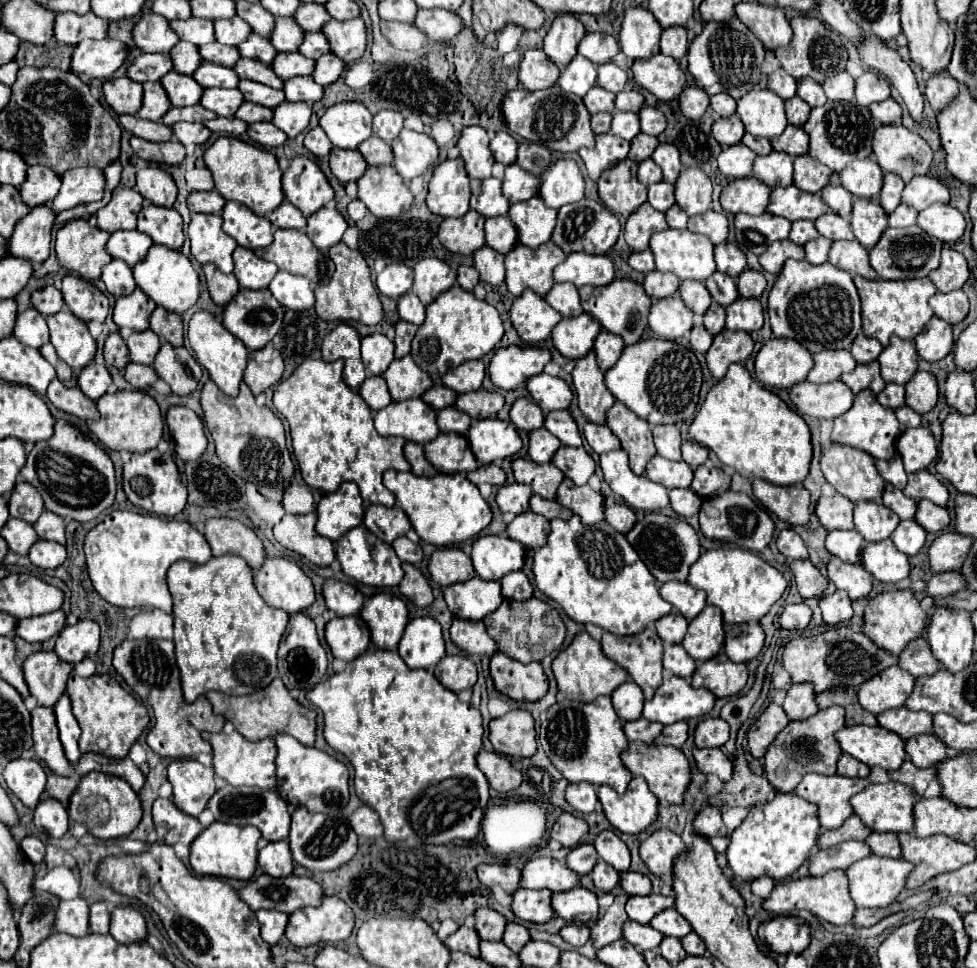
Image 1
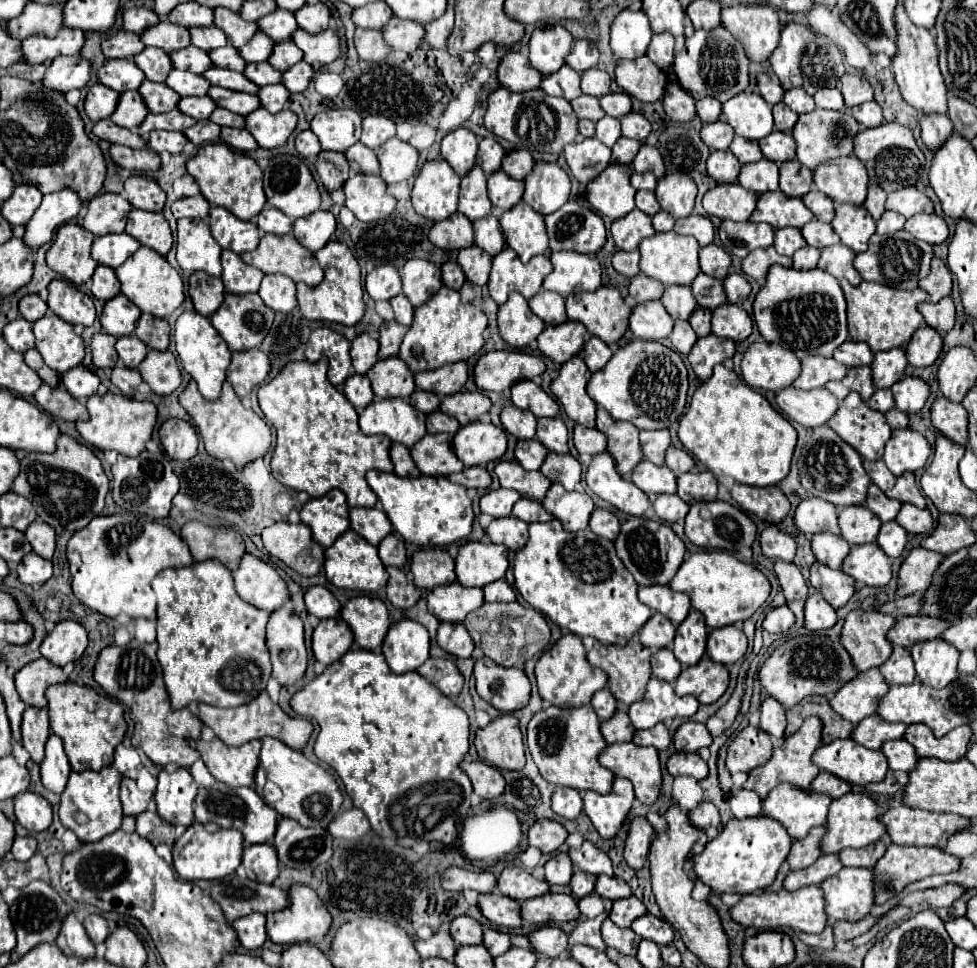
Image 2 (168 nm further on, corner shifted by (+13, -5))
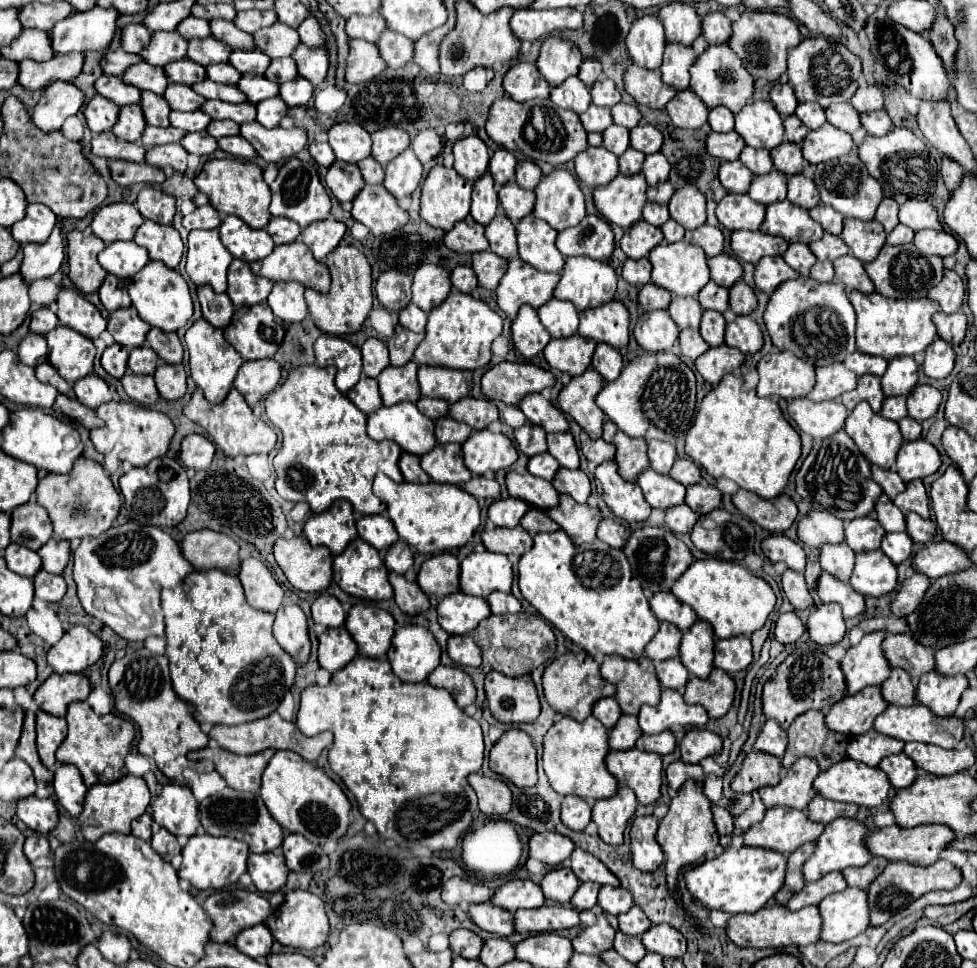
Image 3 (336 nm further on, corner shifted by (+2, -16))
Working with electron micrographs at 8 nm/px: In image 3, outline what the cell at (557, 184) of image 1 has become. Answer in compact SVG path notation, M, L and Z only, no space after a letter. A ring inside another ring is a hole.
M558 168L540 180L534 216L556 230L576 226L586 216L584 194L568 170Z

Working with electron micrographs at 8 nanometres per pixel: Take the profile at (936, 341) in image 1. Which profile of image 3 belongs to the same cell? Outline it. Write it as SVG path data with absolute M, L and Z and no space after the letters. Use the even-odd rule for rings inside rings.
M936 338L928 348L926 348L926 360L924 360L924 374L928 378L946 378L952 368L954 368L954 348L942 340Z

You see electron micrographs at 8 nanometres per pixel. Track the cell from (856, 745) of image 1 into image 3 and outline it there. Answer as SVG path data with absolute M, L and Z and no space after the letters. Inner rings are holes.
M848 758L840 760L838 764L832 764L828 770L820 772L814 780L814 788L824 798L838 800L838 802L854 802L854 804L866 806L866 808L874 808L874 806L880 806L882 802L886 802L890 798L890 790L892 790L886 780L886 774L882 774L878 766L870 768L868 764L854 762Z

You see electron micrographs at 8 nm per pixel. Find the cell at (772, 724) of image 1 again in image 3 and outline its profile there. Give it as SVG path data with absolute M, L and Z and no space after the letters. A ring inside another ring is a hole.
M752 750L746 754L742 768L732 780L732 788L736 792L754 792L762 786L776 786L782 776L780 758Z

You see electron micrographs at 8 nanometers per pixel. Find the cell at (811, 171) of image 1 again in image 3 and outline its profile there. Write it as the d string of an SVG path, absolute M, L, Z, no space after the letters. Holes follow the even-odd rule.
M798 174L788 178L788 200L796 206L802 206L806 210L814 208L820 204L820 196L816 190L816 184L812 178Z

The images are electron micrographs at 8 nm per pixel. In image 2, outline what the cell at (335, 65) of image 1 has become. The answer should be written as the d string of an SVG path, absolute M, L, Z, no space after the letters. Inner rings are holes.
M299 61L299 63L295 63L291 69L287 69L283 73L283 81L281 83L285 85L285 89L289 93L301 93L301 91L307 89L311 77L313 77L311 65L307 65L305 61Z

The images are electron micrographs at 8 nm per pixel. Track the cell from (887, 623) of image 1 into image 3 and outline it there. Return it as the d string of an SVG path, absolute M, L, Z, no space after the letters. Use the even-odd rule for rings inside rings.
M872 632L866 634L856 646L850 646L844 660L840 662L848 694L856 694L866 686L880 686L892 672L892 666L888 664L882 640L886 638L886 632Z

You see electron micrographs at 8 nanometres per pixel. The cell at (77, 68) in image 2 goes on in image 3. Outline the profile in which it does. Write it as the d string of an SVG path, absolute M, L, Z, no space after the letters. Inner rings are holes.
M72 82L50 84L50 88L44 90L40 102L32 108L32 120L44 132L58 130L68 116L82 108L82 104L84 92Z

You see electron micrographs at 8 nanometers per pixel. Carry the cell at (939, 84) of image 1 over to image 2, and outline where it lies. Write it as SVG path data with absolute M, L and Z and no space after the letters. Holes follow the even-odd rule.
M947 115L943 117L921 117L921 139L929 151L937 151L951 137L951 121Z

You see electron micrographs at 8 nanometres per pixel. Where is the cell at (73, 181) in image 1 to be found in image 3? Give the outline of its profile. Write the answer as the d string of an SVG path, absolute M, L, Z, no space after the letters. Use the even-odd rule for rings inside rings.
M58 218L54 232L42 244L26 244L24 246L24 260L20 264L20 274L28 284L38 278L48 278L58 272L64 260L64 238L62 238L64 218Z

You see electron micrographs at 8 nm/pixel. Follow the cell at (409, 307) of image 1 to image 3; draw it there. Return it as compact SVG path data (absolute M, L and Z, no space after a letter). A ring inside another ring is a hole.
M408 304L402 312L400 312L400 324L412 332L424 332L426 328L426 312L422 312L416 304Z

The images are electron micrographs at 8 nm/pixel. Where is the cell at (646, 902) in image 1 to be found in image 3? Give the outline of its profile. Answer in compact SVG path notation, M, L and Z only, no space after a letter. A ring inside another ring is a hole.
M632 906L626 914L620 914L618 920L620 920L620 932L624 932L624 934L640 936L650 928L650 920L638 906Z

